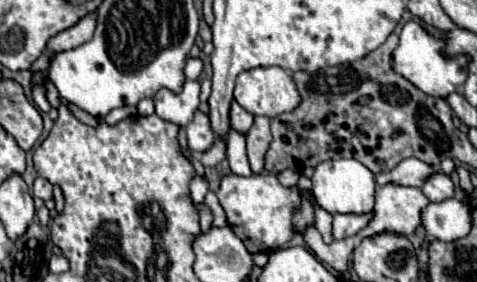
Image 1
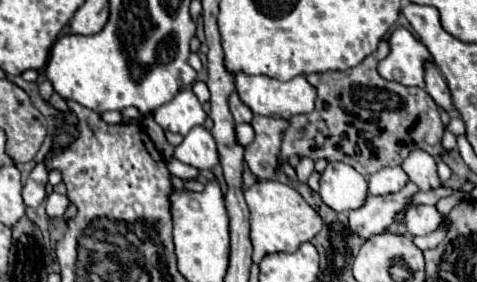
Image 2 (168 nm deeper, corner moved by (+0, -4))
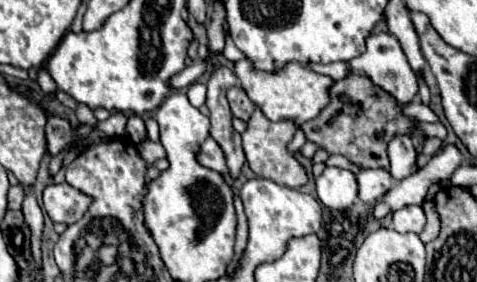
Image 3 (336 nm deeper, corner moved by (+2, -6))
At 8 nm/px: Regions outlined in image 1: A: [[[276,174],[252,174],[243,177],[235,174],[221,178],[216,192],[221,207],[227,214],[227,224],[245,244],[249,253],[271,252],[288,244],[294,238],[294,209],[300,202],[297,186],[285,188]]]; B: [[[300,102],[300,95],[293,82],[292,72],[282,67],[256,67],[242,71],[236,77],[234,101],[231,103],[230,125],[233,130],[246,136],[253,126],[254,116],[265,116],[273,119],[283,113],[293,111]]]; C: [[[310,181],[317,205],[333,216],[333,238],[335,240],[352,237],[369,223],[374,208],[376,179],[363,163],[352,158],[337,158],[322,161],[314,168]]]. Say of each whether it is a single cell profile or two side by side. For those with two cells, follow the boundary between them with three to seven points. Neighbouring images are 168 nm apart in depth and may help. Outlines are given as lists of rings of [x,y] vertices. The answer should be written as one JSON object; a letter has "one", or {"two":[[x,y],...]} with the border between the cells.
{"A":"one","B":{"two":[[234,100],[244,108],[254,115]]},"C":{"two":[[371,213],[356,214],[348,212],[332,215]]}}

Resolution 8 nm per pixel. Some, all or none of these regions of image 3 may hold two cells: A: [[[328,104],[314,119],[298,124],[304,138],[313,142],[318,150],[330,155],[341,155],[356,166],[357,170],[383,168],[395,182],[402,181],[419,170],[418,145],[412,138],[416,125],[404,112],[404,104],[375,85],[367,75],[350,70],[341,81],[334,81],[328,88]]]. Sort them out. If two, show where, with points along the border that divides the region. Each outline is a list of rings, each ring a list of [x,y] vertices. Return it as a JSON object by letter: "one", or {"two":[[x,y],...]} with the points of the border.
{"A":{"two":[[411,137],[398,135],[389,142],[387,148],[388,169]]}}

